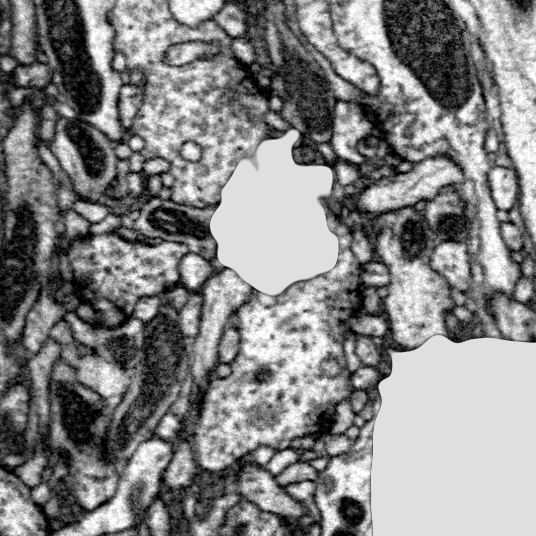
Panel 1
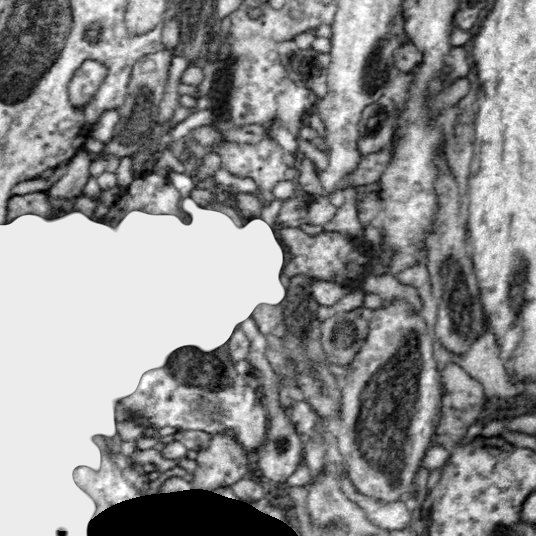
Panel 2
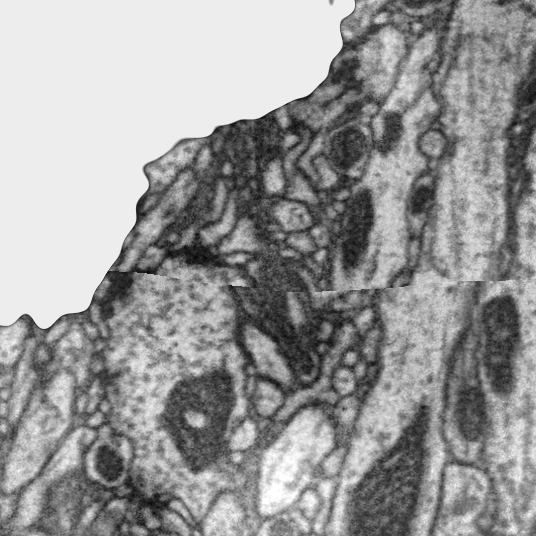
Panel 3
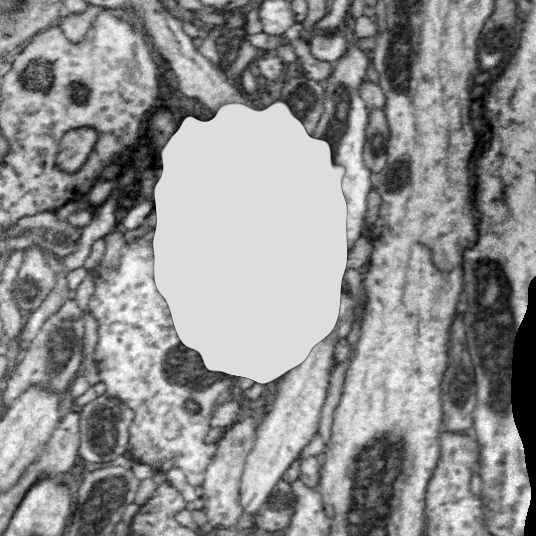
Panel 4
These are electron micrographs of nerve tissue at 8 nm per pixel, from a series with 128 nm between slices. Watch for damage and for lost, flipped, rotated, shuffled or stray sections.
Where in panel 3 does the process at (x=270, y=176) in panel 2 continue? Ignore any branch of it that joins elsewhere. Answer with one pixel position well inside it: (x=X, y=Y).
(x=299, y=241)

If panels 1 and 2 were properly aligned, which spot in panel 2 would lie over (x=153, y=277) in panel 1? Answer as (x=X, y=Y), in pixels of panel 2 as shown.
(x=311, y=266)

